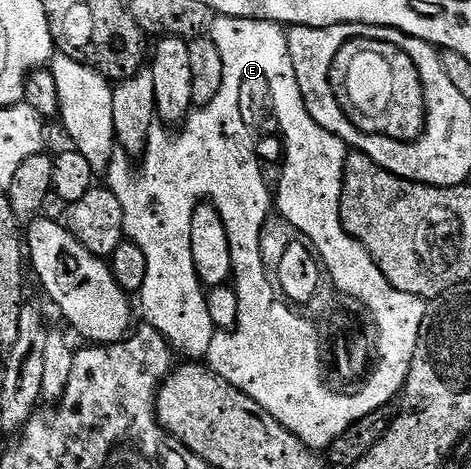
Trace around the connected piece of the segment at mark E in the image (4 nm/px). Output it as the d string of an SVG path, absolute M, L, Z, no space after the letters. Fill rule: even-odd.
M216 16L213 20L210 37L214 44L218 46L218 50L222 54L222 64L225 65L222 86L218 89L218 94L214 96L214 100L205 106L193 109L189 113L182 126L184 131L177 138L168 131L171 129L165 128L160 124L154 125L149 132L148 143L142 155L140 163L144 163L140 166L140 174L135 174L132 171L130 164L132 162L124 156L113 157L112 161L108 163L106 171L106 177L108 177L108 182L106 182L107 189L115 192L118 196L118 204L122 204L124 233L127 241L136 242L138 248L142 248L142 252L146 256L146 264L148 265L146 268L146 284L142 284L138 295L138 301L140 301L144 316L143 321L163 335L177 353L182 352L184 355L190 356L191 358L189 359L191 361L201 361L204 359L202 357L208 353L206 365L209 370L214 371L218 376L222 376L222 380L234 384L234 388L246 392L246 396L253 398L267 414L274 416L278 420L278 424L282 424L290 433L296 434L312 450L324 452L327 451L329 444L334 440L338 440L338 436L342 436L342 432L346 432L346 428L350 428L350 424L362 420L362 416L370 416L376 410L385 409L389 405L387 402L392 397L393 401L403 391L404 382L407 380L408 373L410 372L410 364L414 360L414 348L420 339L420 329L422 328L426 302L425 299L418 296L410 296L410 292L398 292L398 288L394 288L390 284L390 280L386 280L386 276L382 276L378 264L374 264L374 260L370 260L370 252L366 252L366 248L362 248L362 244L358 240L354 240L344 231L344 225L340 219L340 201L342 200L342 184L344 183L344 161L348 159L350 150L343 137L339 138L336 132L322 128L310 116L308 102L302 96L300 85L298 84L298 76L294 72L294 60L290 56L288 35L285 27L281 23L267 22L266 20ZM272 126L280 126L280 134L284 137L284 163L280 166L280 186L276 186L276 182L271 178L268 170L268 167L272 164ZM208 199L210 199L211 205L215 206L226 224L226 232L230 240L230 252L232 253L234 289L240 301L240 319L227 332L218 332L213 324L213 320L210 317L207 293L200 278L197 276L193 256L190 252L190 220L192 219L192 214L196 210L198 200ZM276 218L284 220L300 236L306 236L310 240L315 240L320 250L323 251L324 258L328 258L328 266L332 266L332 274L336 274L336 282L340 282L340 286L344 286L344 290L340 290L340 308L336 306L332 310L330 320L328 320L328 316L324 316L324 318L318 316L318 304L316 304L316 296L314 294L306 296L304 322L296 322L296 318L292 318L292 314L288 314L288 310L280 310L280 306L276 306L276 302L272 302L272 290L268 290L268 286L264 286L264 278L260 278L260 270L256 270L256 237L254 234L256 233L257 226L260 226L260 228L268 226ZM347 326L349 330L348 338L339 338L336 334L342 333Z

